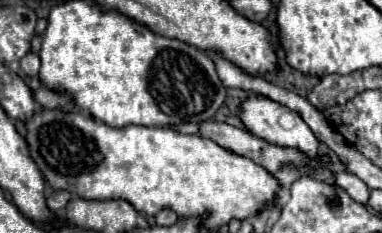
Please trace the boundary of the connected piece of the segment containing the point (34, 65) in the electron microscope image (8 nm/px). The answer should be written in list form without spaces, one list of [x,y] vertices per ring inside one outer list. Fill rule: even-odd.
[[[28,53],[22,61],[20,61],[20,69],[24,73],[26,79],[32,79],[38,75],[38,69],[40,69],[40,57],[34,55],[34,53]]]

